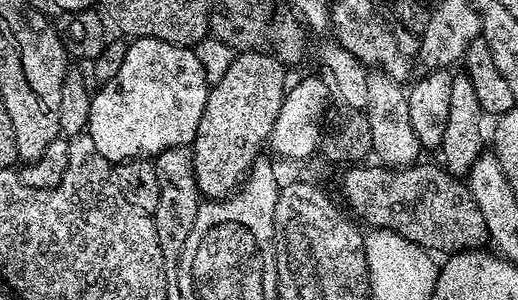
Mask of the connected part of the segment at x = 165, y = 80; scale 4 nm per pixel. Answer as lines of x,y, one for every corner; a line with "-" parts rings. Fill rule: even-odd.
136,37
129,42
126,53
130,57
158,57
158,101
150,97
150,81
146,76
149,75
150,69
146,65
138,65
133,69
130,65
122,65
118,69
118,74
103,87
102,90
95,92
90,98
90,114
86,124
86,133
96,143
96,151
104,155
112,163
121,163
123,161
136,161
139,159
153,159
166,149
171,149
177,145
187,147
193,146
194,136
198,121
202,118
202,112
206,106
206,100
211,91
211,86
206,79
206,69
203,65
195,64
194,68
194,105
186,102
186,81
182,77
174,74
174,61
191,61
195,60
193,48
173,45
167,41
161,41
155,37
-
135,73
134,82
129,85
126,77

